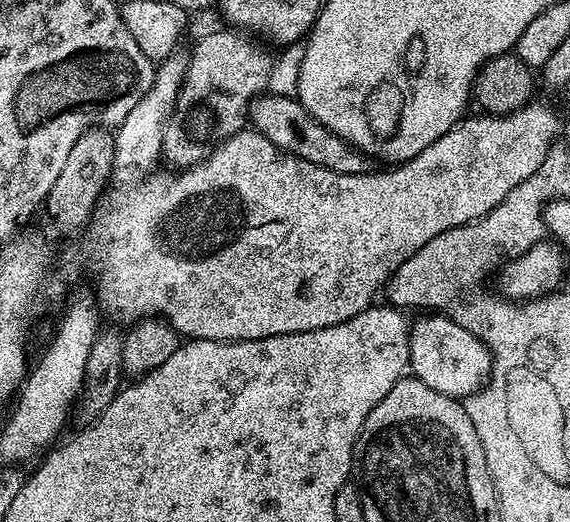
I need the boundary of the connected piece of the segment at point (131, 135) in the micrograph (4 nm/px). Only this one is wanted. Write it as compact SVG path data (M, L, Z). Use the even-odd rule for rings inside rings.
M181 51L172 53L166 61L160 62L153 75L151 91L147 91L147 95L143 95L143 99L139 99L139 103L135 103L134 109L127 114L127 119L123 119L123 123L116 126L113 138L115 143L113 167L118 174L141 173L137 175L145 175L156 166L153 164L156 163L157 157L159 161L162 156L165 123L173 114L188 66L188 56Z

